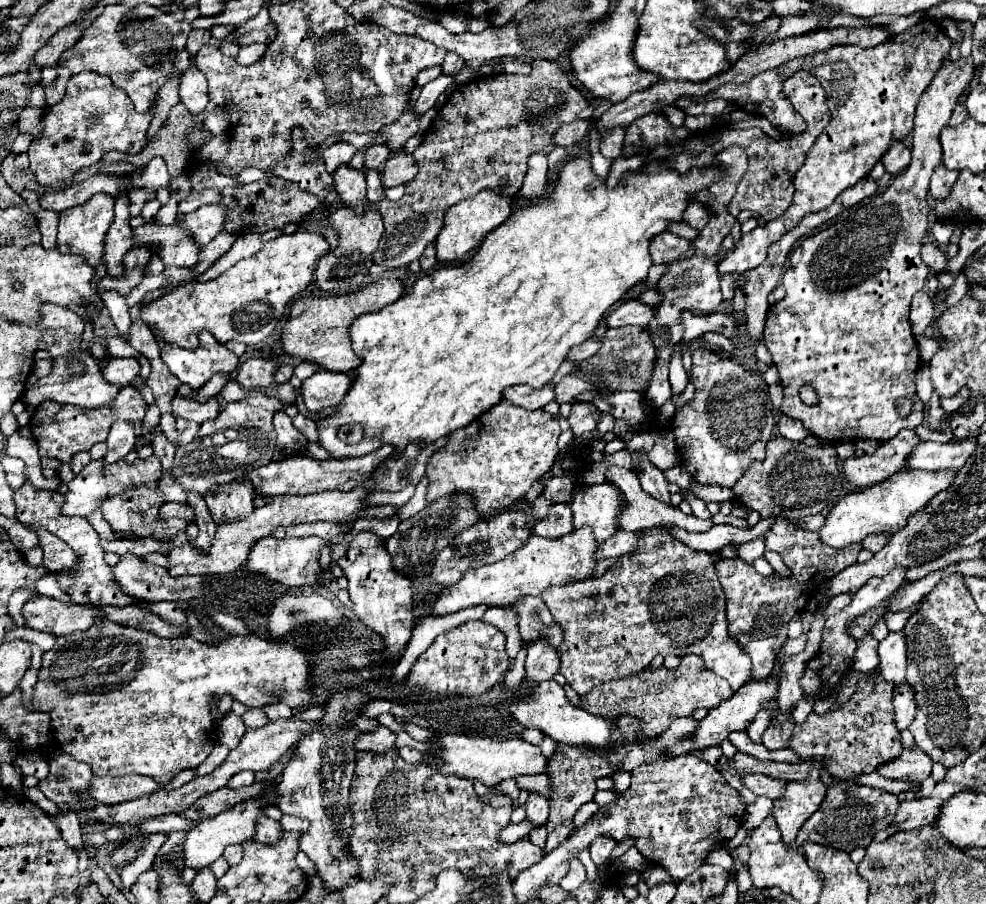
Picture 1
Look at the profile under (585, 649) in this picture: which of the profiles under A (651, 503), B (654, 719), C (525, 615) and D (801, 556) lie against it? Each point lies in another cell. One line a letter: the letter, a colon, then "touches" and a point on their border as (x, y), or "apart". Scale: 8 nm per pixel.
A: touches (653, 527)
B: touches (710, 669)
C: touches (555, 621)
D: touches (727, 621)

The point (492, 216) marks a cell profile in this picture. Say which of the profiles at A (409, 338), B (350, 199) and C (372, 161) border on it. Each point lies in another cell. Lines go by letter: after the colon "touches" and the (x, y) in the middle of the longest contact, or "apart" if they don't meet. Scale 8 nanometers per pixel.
A: touches (480, 245)
B: apart
C: apart

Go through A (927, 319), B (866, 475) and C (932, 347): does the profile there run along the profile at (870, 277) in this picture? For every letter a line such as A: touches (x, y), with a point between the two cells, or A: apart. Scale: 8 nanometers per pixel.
A: touches (908, 313)
B: touches (896, 435)
C: touches (917, 347)

